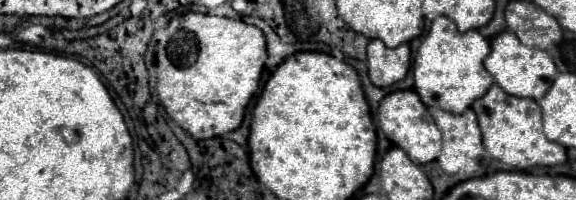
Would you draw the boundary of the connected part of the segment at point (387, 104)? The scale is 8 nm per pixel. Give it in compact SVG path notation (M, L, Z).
M404 89L404 91L392 91L386 95L378 107L378 124L393 145L406 151L406 155L414 163L428 163L436 159L442 151L442 133L436 127L432 119L428 119L426 105L418 97L416 91Z

